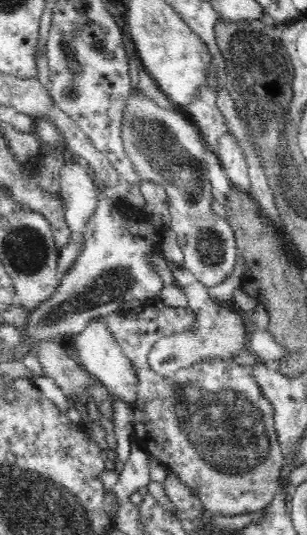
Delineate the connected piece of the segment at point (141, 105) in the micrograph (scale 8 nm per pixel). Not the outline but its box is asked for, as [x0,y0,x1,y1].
[121,88,239,288]

